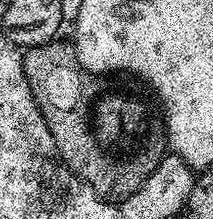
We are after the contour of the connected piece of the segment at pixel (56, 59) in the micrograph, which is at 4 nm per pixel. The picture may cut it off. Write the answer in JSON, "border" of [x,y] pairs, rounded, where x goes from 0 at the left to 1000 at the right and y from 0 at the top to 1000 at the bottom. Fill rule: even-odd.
{"border":[[[291,178],[216,187],[188,205],[160,205],[146,224],[108,224],[108,320],[117,324],[117,361],[136,379],[136,397],[155,416],[155,452],[174,470],[174,489],[192,507],[192,525],[211,543],[211,562],[230,580],[230,598],[249,616],[249,653],[258,658],[258,694],[282,735],[352,790],[418,854],[437,854],[437,872],[488,918],[554,927],[582,918],[606,890],[624,890],[624,872],[643,872],[643,854],[662,854],[662,836],[681,836],[681,817],[700,817],[700,799],[718,799],[718,781],[737,763],[737,744],[756,744],[756,726],[789,694],[784,594],[770,557],[742,530],[709,534],[709,498],[653,443],[629,443],[615,425],[573,425],[559,406],[516,406],[498,388],[479,347],[427,333],[399,315],[371,283],[371,256],[352,242],[347,201],[315,205]]]}

